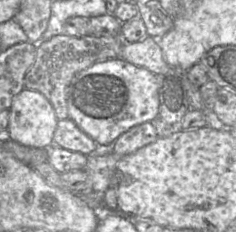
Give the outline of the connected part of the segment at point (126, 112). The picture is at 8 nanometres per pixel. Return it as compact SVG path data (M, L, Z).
M122 58L99 61L77 73L68 87L69 118L98 146L110 145L134 126L159 116L157 75Z

